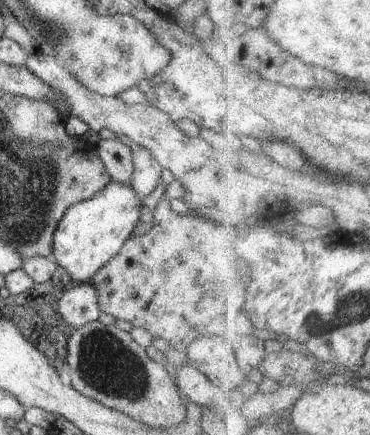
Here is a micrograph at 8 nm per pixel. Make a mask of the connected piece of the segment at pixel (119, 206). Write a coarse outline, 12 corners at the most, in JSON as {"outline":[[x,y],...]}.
{"outline":[[111,179],[73,203],[52,259],[90,281],[140,223],[143,198]]}

